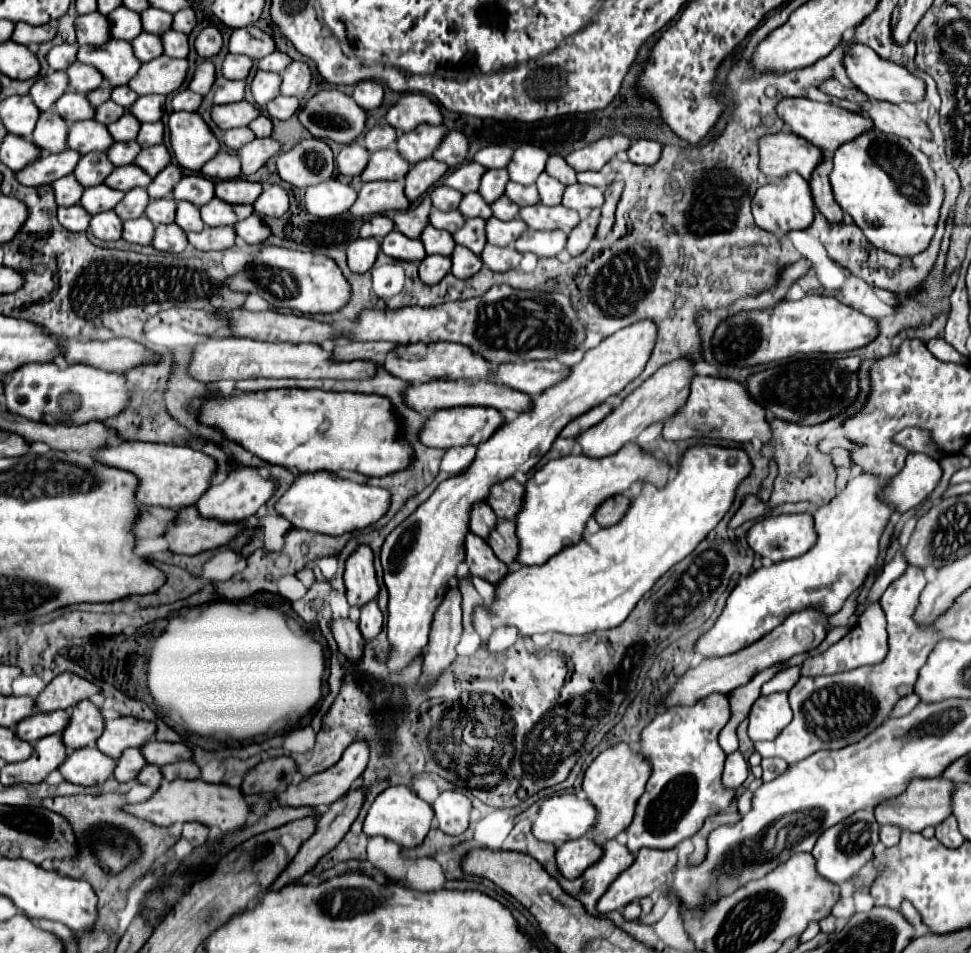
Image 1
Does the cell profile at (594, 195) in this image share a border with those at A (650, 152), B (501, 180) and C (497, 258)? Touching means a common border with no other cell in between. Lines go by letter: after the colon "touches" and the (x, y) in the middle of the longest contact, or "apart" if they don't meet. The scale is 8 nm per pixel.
A: apart
B: apart
C: apart

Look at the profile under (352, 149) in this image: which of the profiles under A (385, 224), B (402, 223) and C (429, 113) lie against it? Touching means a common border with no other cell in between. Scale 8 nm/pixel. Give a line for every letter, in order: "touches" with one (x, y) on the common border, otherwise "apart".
A: apart
B: apart
C: apart

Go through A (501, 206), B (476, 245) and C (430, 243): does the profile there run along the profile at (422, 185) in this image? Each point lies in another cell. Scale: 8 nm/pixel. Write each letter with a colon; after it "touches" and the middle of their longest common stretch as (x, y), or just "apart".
A: apart
B: apart
C: apart

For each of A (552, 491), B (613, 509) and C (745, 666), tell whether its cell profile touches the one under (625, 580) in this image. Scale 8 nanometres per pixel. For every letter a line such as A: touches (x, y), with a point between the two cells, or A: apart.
A: touches (553, 555)
B: touches (621, 519)
C: apart

